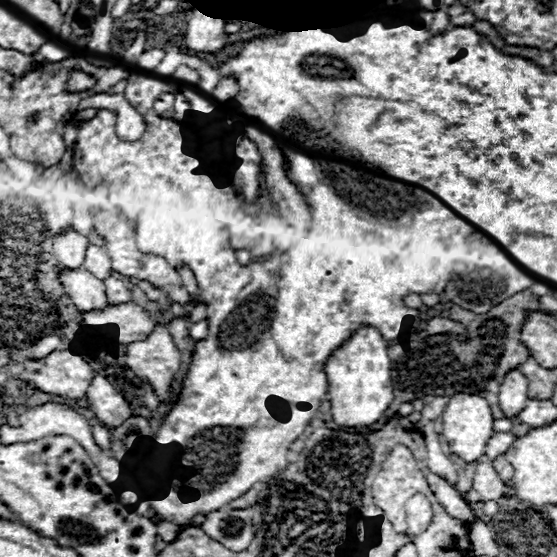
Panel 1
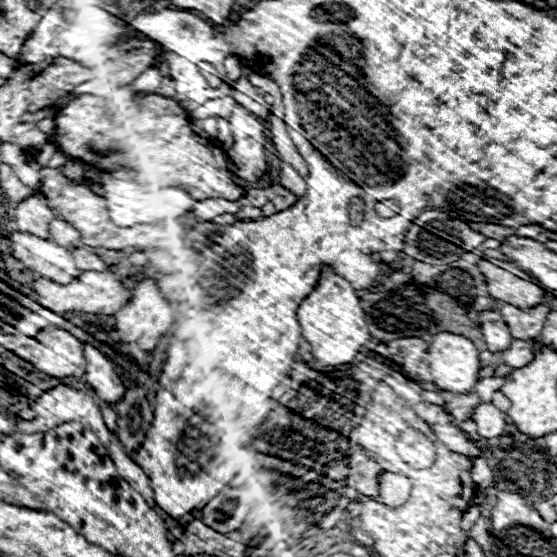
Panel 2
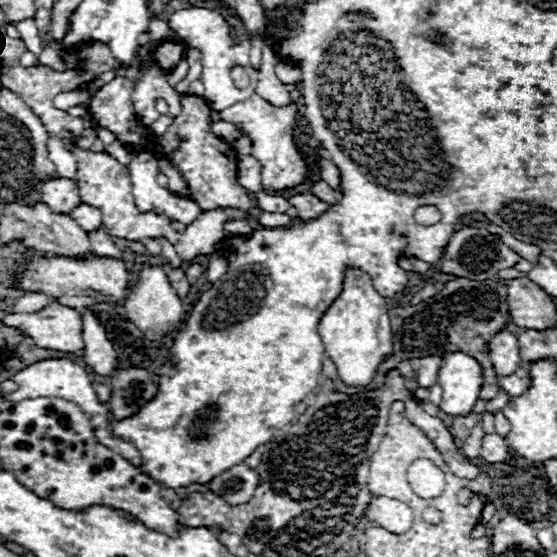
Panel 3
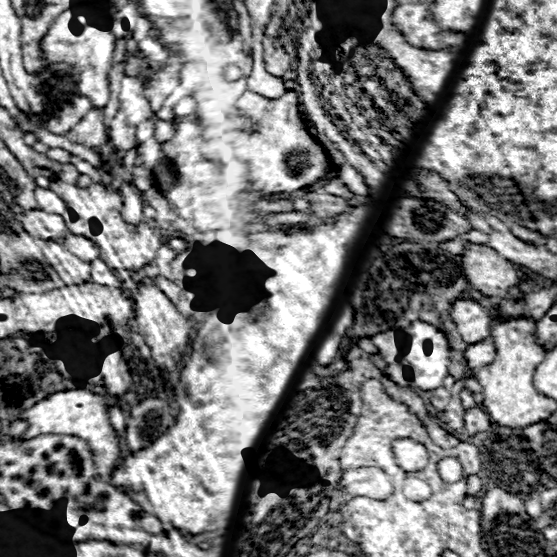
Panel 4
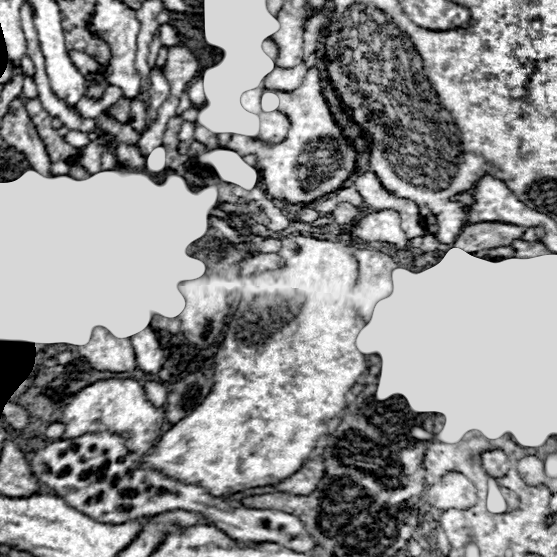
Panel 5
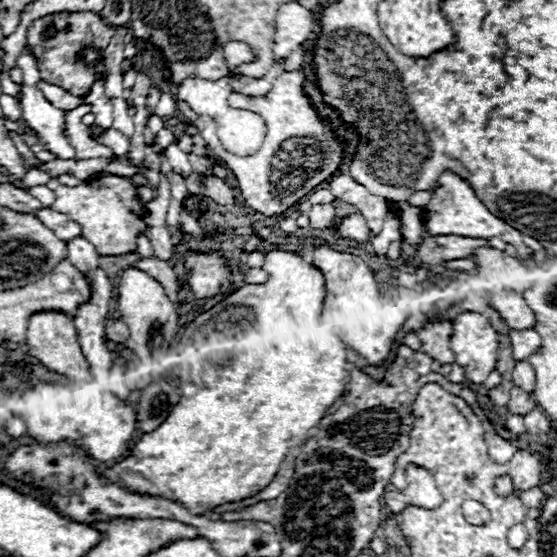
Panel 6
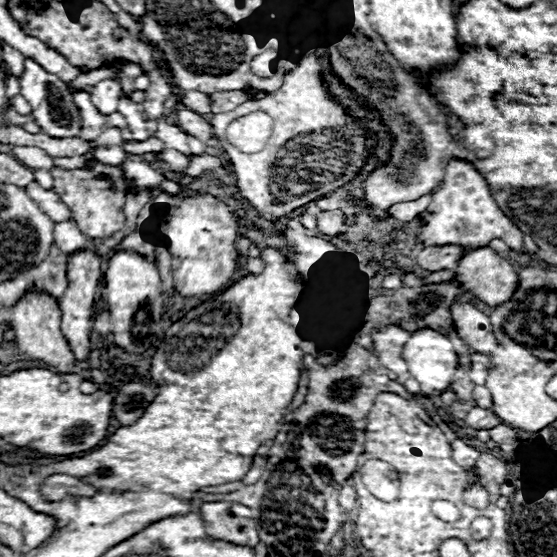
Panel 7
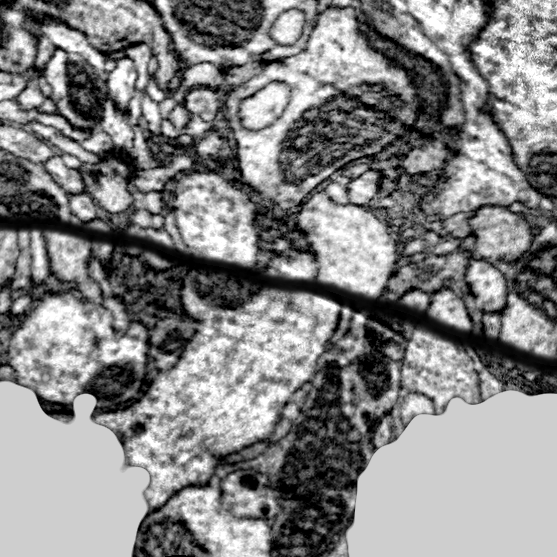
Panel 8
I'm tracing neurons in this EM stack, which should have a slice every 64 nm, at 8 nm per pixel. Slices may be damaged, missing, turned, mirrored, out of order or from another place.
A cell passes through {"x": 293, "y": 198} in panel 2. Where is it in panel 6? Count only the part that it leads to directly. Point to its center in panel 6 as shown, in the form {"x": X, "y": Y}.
{"x": 320, "y": 217}

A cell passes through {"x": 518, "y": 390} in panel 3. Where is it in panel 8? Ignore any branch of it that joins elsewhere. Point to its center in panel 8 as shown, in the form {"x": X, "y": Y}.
{"x": 492, "y": 323}

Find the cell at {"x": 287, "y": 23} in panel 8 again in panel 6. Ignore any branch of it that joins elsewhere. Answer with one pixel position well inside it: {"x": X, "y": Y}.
{"x": 234, "y": 52}

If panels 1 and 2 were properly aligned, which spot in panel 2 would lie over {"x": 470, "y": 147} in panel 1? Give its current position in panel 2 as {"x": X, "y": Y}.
{"x": 460, "y": 91}

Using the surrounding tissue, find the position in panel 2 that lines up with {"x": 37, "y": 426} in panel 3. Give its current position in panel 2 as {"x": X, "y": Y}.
{"x": 60, "y": 457}

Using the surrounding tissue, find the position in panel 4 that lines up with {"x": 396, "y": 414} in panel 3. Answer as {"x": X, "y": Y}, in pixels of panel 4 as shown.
{"x": 371, "y": 395}

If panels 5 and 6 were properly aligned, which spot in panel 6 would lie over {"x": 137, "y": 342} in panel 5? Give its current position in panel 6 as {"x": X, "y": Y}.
{"x": 87, "y": 351}

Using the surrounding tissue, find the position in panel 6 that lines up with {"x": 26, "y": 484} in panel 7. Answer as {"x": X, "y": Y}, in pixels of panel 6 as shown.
{"x": 56, "y": 495}

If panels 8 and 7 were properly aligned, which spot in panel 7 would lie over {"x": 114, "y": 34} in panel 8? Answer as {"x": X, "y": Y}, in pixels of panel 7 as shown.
{"x": 94, "y": 56}

